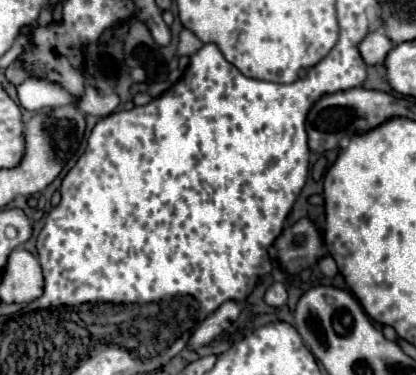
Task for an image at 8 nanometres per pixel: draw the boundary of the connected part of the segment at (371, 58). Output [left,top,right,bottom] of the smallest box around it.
[358,30,394,66]

